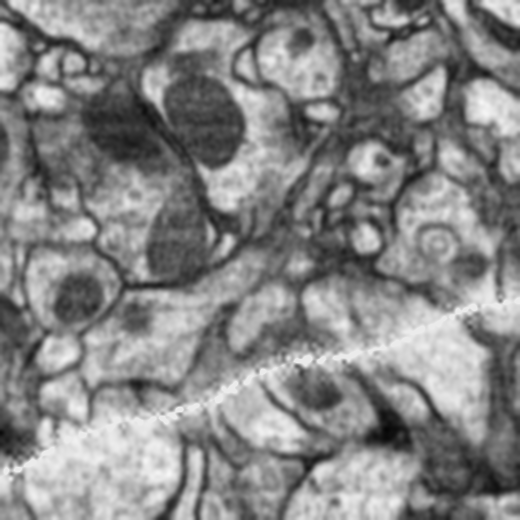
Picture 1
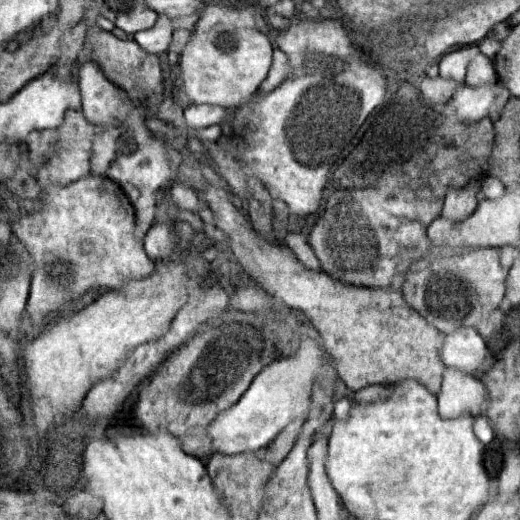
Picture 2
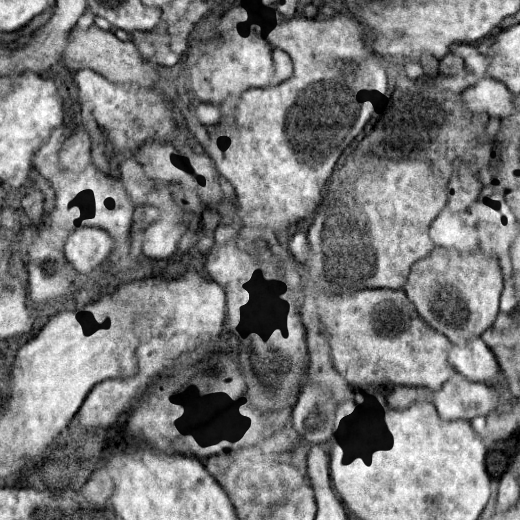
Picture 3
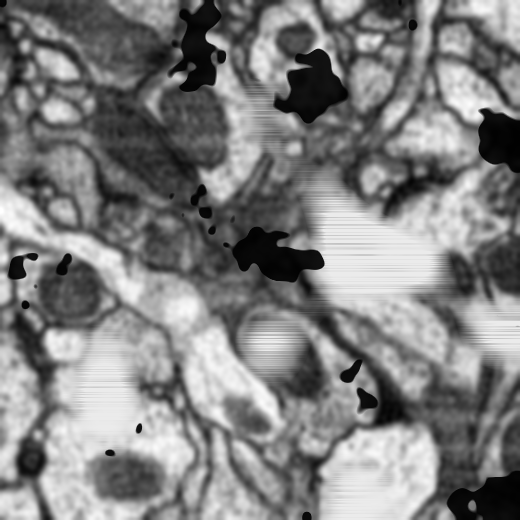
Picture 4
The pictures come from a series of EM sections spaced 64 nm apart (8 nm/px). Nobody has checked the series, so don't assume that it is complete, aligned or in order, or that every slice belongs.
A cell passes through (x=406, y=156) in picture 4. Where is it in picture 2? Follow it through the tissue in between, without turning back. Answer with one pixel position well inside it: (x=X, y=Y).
(x=77, y=133)

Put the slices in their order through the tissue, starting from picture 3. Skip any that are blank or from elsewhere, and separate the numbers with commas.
3, 1, 2, 4

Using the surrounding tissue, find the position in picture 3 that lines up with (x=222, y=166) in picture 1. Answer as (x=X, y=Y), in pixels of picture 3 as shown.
(x=304, y=168)

